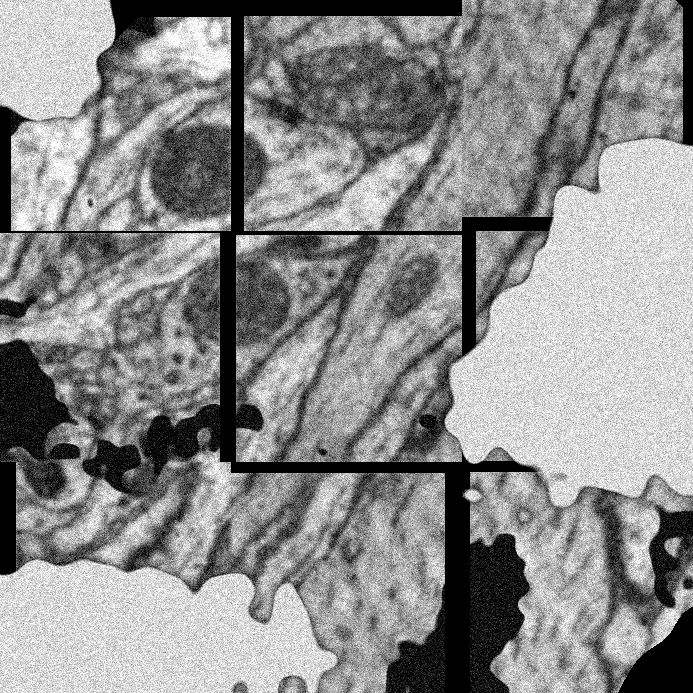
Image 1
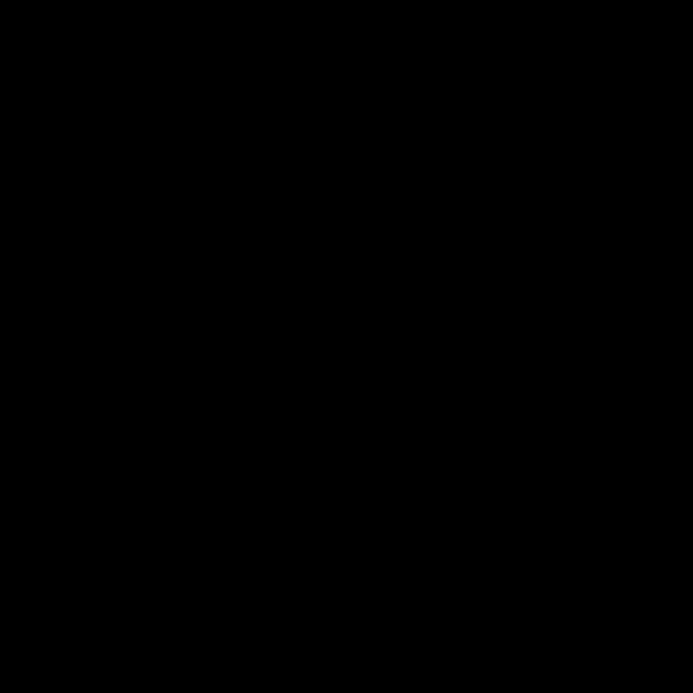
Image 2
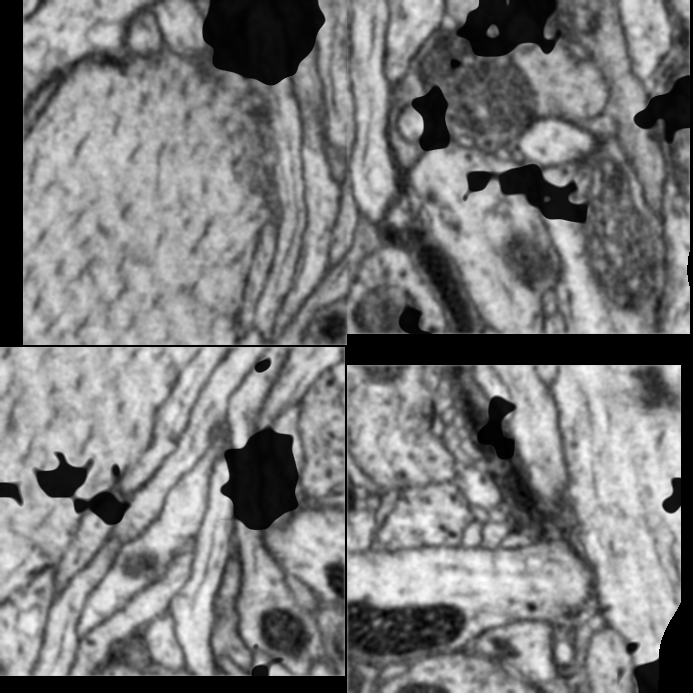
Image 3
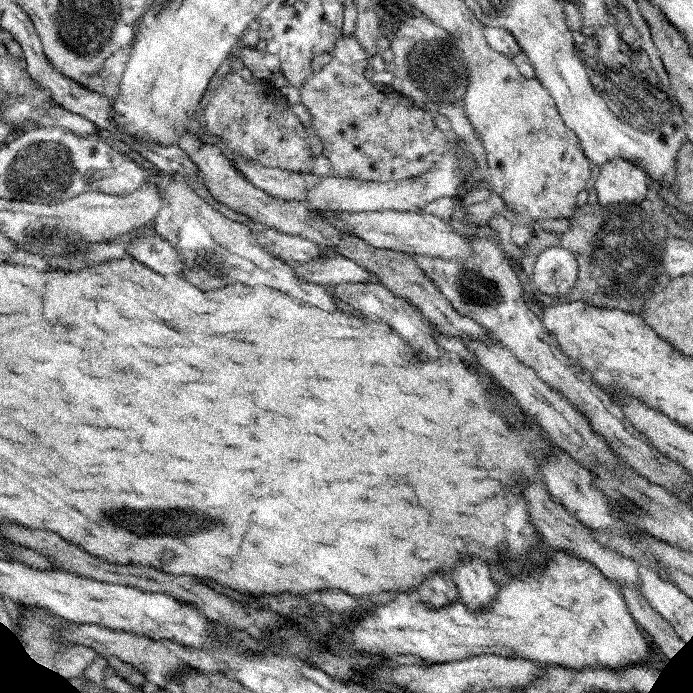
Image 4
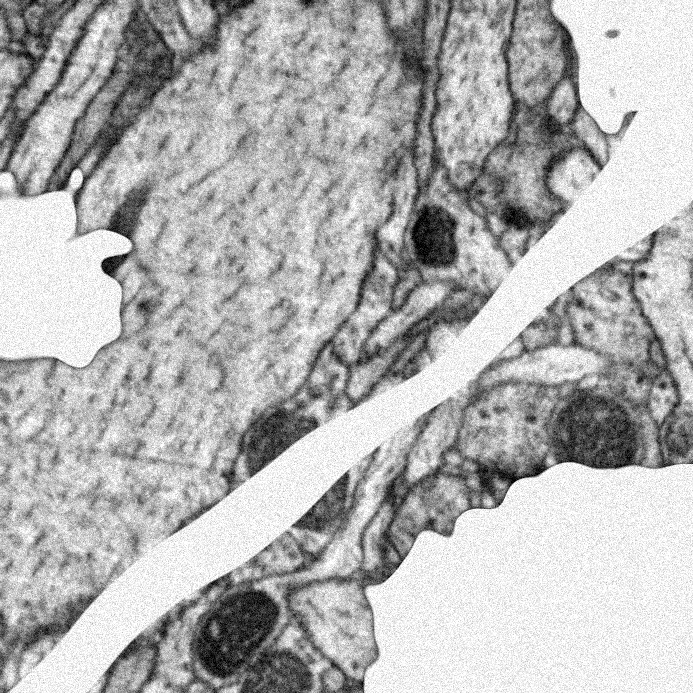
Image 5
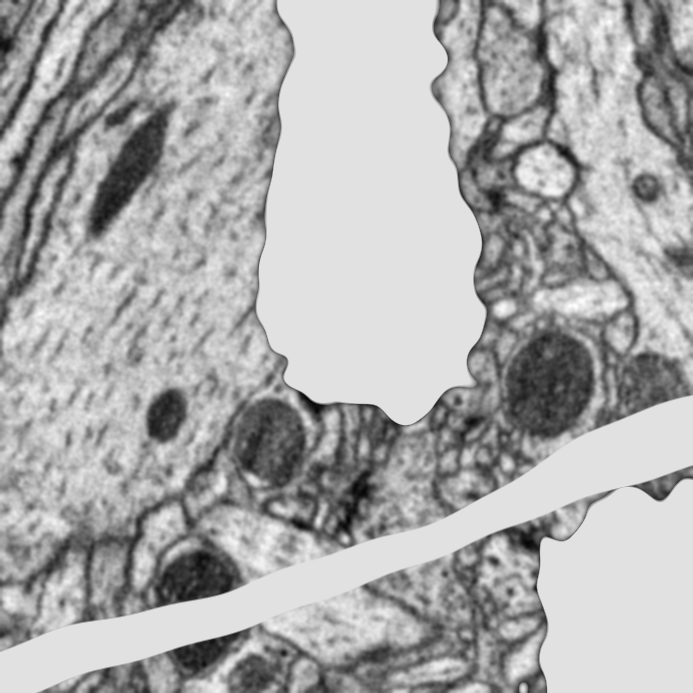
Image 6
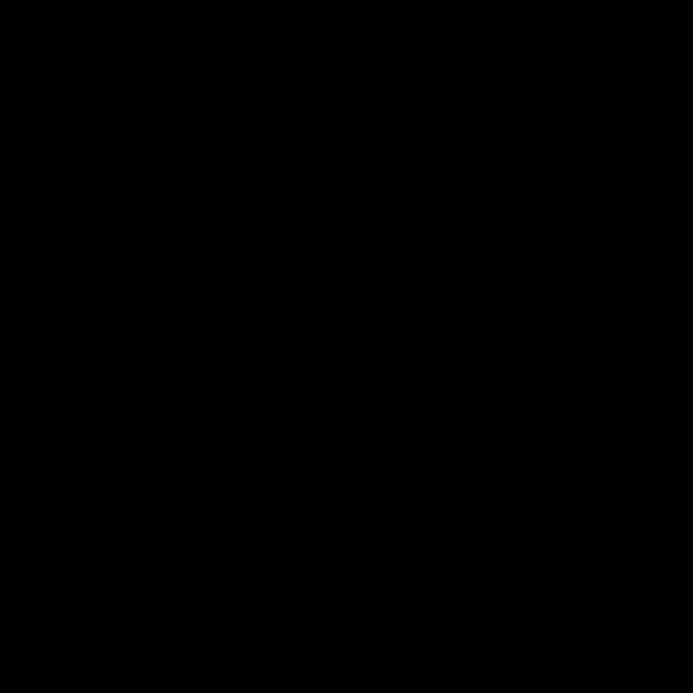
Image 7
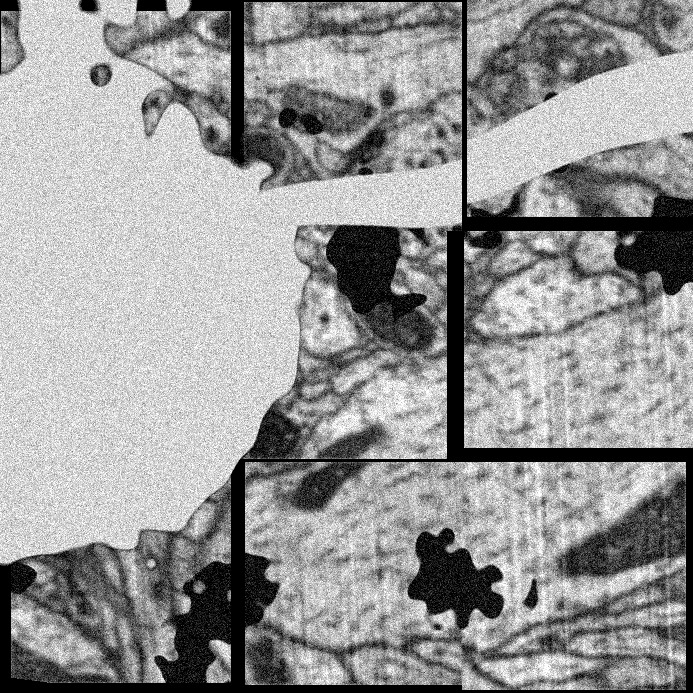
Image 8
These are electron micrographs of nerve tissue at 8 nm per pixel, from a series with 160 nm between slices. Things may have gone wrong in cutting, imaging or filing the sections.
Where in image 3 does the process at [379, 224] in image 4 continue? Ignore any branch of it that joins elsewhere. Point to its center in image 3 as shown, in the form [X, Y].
[373, 185]

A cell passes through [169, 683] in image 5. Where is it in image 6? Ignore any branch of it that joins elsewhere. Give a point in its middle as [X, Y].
[166, 524]

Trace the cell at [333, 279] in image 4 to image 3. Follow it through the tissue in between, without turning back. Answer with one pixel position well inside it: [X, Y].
[172, 417]

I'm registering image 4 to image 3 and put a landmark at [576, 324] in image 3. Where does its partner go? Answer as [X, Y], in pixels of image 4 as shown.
[515, 21]

